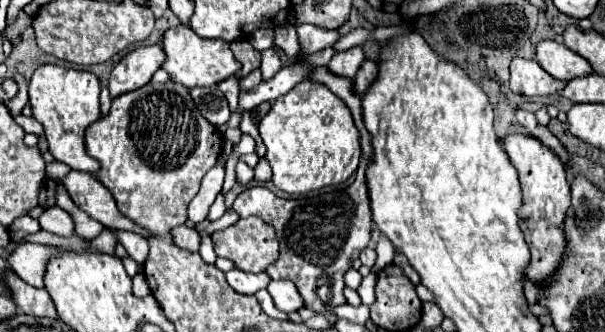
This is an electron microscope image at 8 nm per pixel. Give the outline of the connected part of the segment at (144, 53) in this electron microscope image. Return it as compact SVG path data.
M161 44L131 50L113 68L113 72L109 76L111 98L117 98L125 92L133 92L133 90L145 86L151 80L151 76L161 68L163 60L165 60L165 54L161 50Z

